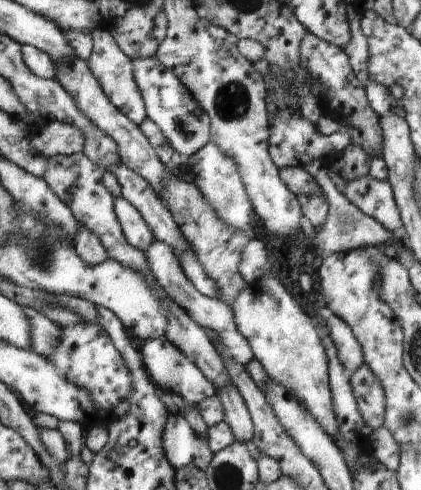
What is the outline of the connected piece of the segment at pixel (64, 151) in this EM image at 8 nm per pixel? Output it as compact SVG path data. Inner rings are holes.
M54 120L31 139L31 144L45 159L58 155L73 156L83 152L84 136L76 126Z

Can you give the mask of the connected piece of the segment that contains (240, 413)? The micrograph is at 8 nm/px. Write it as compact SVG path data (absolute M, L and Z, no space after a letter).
M229 381L222 388L215 388L215 395L220 398L224 410L223 422L230 426L236 441L246 445L246 442L253 438L254 426L238 388Z

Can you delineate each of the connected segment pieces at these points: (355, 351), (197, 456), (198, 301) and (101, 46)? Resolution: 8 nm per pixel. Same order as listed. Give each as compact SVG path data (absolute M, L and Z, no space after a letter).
M330 316L330 318L326 319L326 324L328 324L328 330L330 330L330 338L332 338L334 346L336 346L338 360L342 362L348 376L354 374L365 363L360 342L356 340L352 328L338 316Z
M167 414L168 420L162 435L163 450L168 462L174 470L186 468L188 466L196 466L198 470L204 472L210 466L210 460L214 458L214 454L208 447L207 438L201 438L188 424L188 420L181 414Z
M154 240L154 244L150 244L150 248L146 250L144 254L146 254L146 260L148 260L148 264L150 264L150 270L152 270L154 278L158 280L162 289L172 300L175 300L176 304L178 304L196 324L218 334L224 332L226 328L234 323L234 312L232 312L231 306L226 304L226 302L221 302L217 298L210 298L200 294L184 275L177 256L174 256L174 252L172 252L163 241Z
M98 26L91 30L91 38L93 41L93 50L90 59L87 61L90 70L93 72L94 78L104 88L105 94L108 96L118 110L122 112L131 122L137 124L138 127L148 120L145 108L145 99L142 98L141 88L138 87L137 80L134 79L133 60L121 50L113 35L108 30Z

